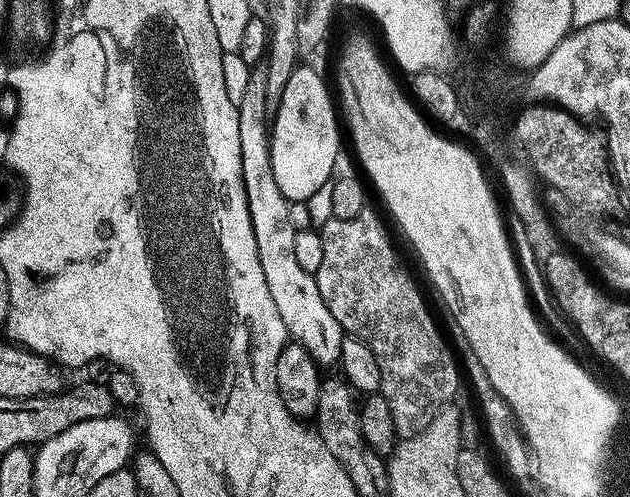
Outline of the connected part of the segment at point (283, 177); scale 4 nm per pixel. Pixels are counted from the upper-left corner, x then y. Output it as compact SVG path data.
M298 67L280 94L278 111L272 121L272 167L276 183L280 183L280 191L291 203L313 202L313 197L331 184L340 160L340 117L336 112L331 86L330 89L326 86L326 79L312 69Z

